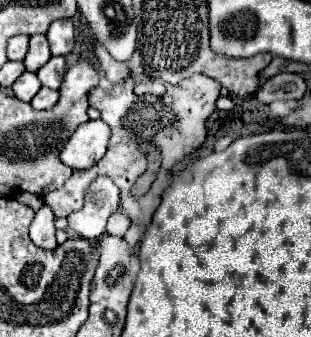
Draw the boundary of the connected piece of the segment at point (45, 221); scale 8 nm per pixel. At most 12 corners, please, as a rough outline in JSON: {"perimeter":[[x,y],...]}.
{"perimeter":[[44,205],[30,239],[42,249],[56,249],[54,215]]}

